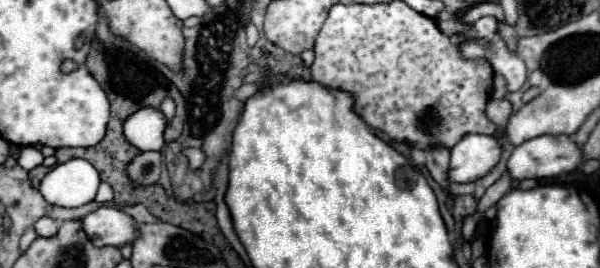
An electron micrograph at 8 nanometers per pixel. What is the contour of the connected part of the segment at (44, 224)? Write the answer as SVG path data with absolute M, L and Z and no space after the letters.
M42 217L36 221L36 233L38 237L54 237L58 231L58 223L50 217Z

